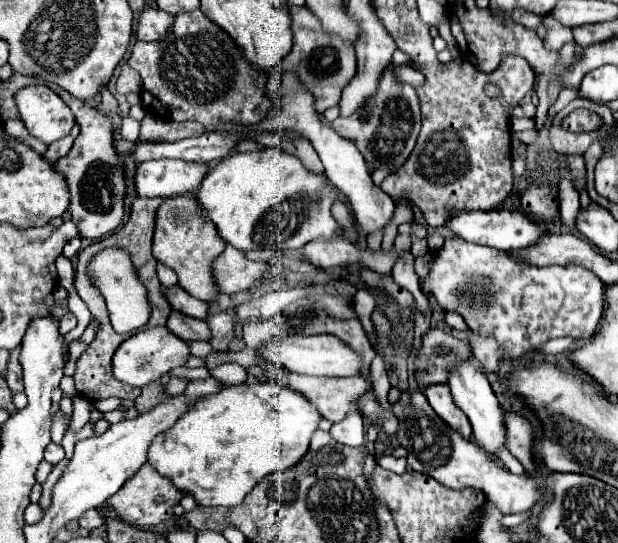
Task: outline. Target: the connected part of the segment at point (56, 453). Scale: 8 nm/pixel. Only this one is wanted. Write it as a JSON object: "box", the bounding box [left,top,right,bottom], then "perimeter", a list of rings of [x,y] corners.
{"box":[44,444,65,464],"perimeter":[[[49,444],[47,448],[45,448],[44,452],[44,459],[47,460],[47,462],[51,462],[51,464],[57,464],[59,460],[63,460],[65,458],[65,452],[63,452],[63,448],[59,446],[59,444]]]}

